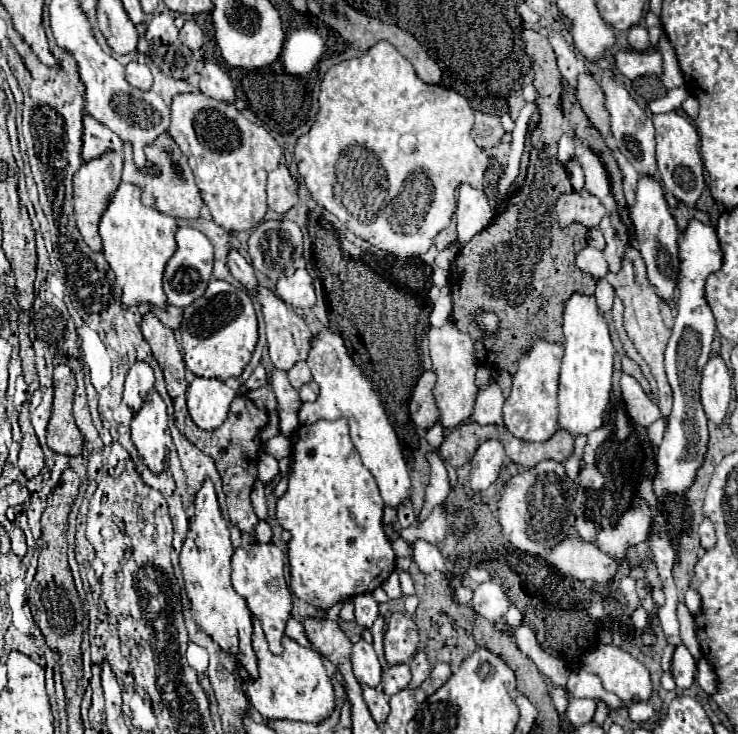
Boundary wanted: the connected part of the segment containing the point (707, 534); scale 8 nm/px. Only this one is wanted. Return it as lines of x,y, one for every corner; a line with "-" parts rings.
704,519
700,523
700,543
704,549
712,549
716,545
716,529
714,529
714,523
710,519

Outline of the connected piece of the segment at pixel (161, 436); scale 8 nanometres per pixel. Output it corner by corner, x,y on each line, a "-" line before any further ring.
154,389
142,403
142,409
134,413
132,443
136,445
150,471
162,473
166,469
172,437
166,421
166,403

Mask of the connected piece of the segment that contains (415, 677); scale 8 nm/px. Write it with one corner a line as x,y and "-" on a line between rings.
420,651
418,655
414,655
412,657
412,661
410,661
410,671
412,671
412,681
410,681
410,689
416,689
416,687
420,687
420,683
430,675
430,663
428,663
428,659
426,659
426,653
424,651

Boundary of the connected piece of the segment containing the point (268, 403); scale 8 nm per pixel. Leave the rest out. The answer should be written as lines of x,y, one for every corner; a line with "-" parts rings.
264,385
262,389
248,391
248,397
250,397
250,401
254,401
254,405
258,405
258,409
262,409
266,413
272,413
278,409
278,401
276,401
270,385

